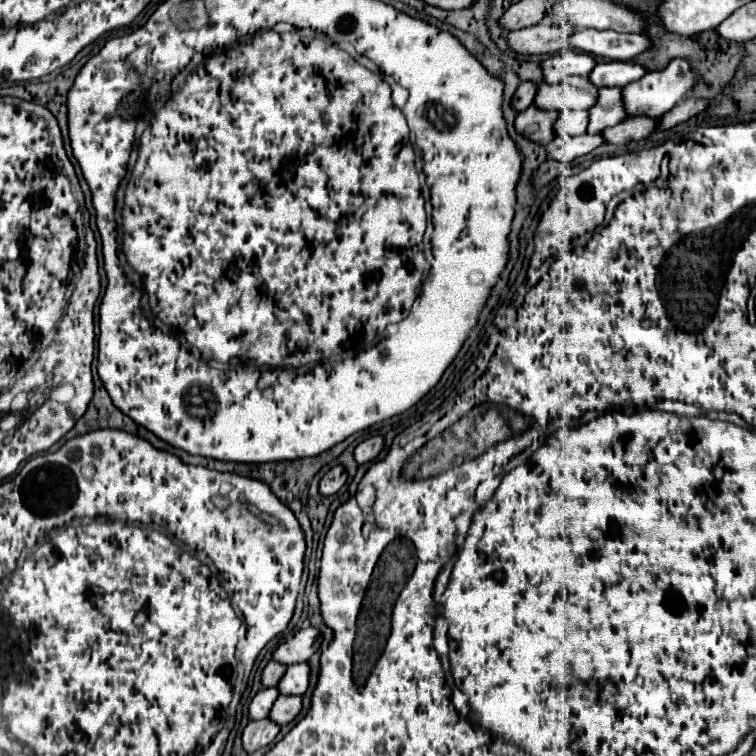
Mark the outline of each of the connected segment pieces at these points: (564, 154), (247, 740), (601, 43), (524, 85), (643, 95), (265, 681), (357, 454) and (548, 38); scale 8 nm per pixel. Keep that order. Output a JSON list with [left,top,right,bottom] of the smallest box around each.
[[546,133,604,163],[242,719,280,753],[570,31,648,61],[512,81,536,113],[622,59,692,119],[262,661,286,687],[354,435,384,465],[506,23,572,55]]

